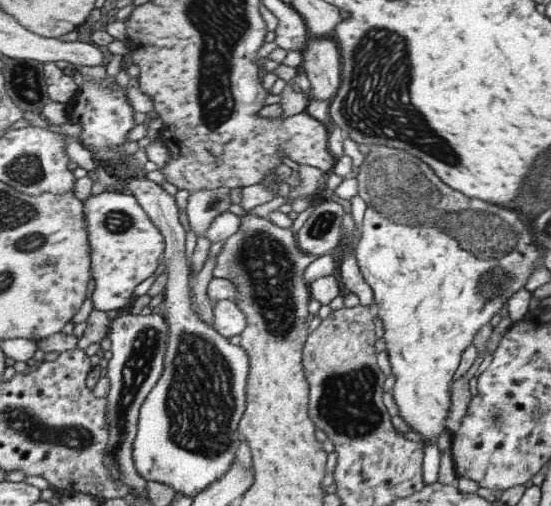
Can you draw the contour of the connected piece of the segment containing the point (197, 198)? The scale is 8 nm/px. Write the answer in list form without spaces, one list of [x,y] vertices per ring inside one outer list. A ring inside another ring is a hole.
[[[231,187],[202,189],[191,193],[186,205],[189,225],[198,237],[204,235],[211,220],[229,211],[231,204]]]

